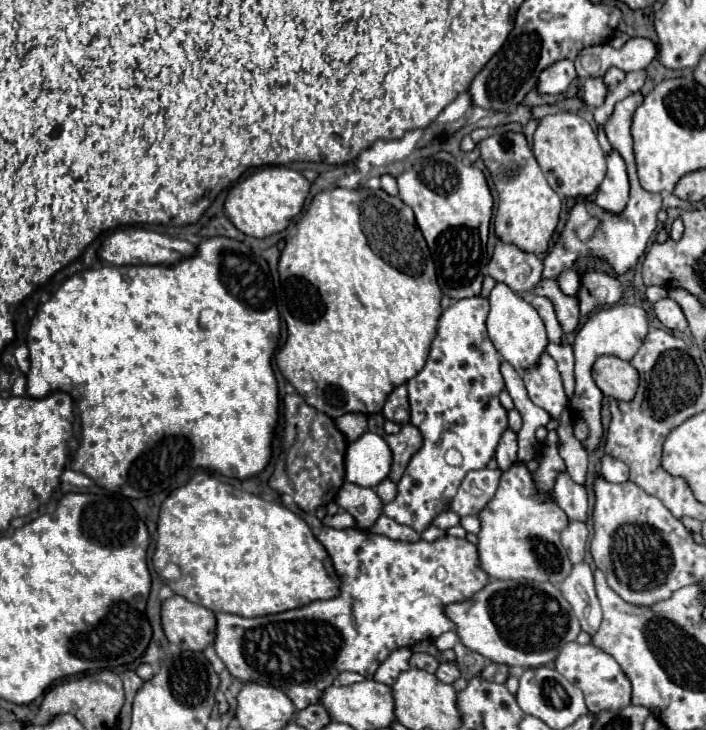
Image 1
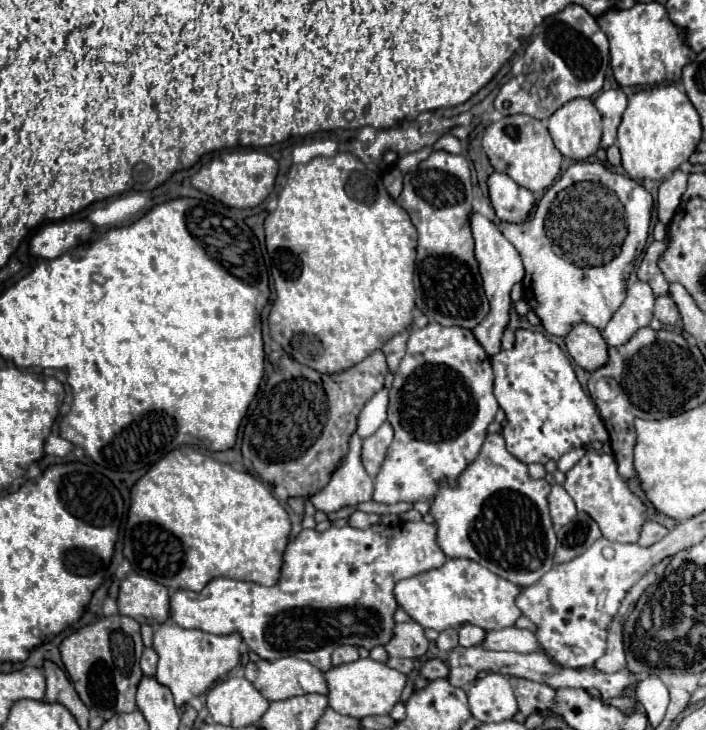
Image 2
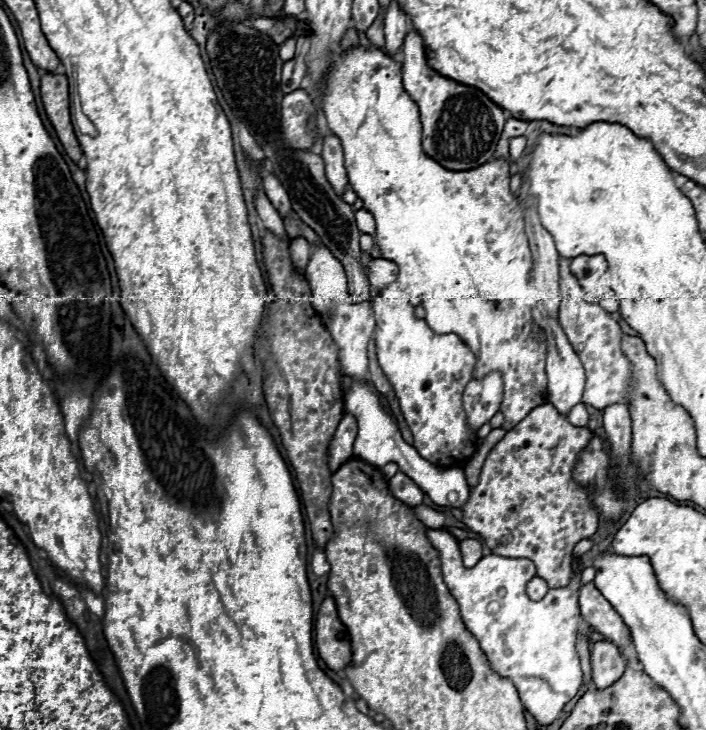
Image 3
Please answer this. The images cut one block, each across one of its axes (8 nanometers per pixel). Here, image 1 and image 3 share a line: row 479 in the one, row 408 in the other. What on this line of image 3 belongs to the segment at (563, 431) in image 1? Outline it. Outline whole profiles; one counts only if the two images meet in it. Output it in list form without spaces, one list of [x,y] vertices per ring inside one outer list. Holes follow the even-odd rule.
[[[576,404],[576,406],[570,410],[568,420],[570,420],[574,426],[586,426],[586,422],[588,422],[586,406],[584,406],[584,404]]]

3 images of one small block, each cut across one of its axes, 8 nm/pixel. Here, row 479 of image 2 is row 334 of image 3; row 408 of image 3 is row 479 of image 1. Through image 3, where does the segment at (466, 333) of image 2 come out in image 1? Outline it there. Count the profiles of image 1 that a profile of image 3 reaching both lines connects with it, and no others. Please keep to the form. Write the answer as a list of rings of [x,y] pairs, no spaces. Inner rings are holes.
[[[472,296],[450,304],[440,318],[438,334],[432,342],[426,366],[406,384],[410,394],[410,422],[422,432],[424,444],[410,460],[402,480],[398,482],[398,494],[392,502],[384,506],[384,514],[396,520],[398,524],[414,528],[418,534],[424,532],[428,526],[432,526],[432,520],[440,512],[446,512],[450,508],[450,502],[464,476],[470,470],[482,470],[490,462],[504,430],[508,428],[506,410],[498,400],[500,392],[504,390],[504,380],[500,374],[500,354],[496,352],[494,344],[486,334],[488,310],[490,310],[488,300],[482,296]],[[450,448],[456,448],[462,454],[462,464],[456,468],[448,466],[444,460],[444,454]]]

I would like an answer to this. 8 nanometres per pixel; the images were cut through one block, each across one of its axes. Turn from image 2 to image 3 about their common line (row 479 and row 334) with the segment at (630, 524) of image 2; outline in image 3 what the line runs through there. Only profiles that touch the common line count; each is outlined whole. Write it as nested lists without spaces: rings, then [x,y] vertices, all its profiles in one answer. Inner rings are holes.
[[[560,258],[560,312],[558,320],[568,336],[568,342],[574,346],[576,354],[580,356],[584,370],[586,370],[586,386],[582,394],[582,402],[588,406],[594,406],[598,410],[604,410],[612,402],[624,402],[628,404],[626,392],[628,392],[628,378],[630,378],[630,366],[628,360],[622,354],[620,338],[622,330],[618,322],[600,306],[590,304],[584,300],[584,294],[578,286],[578,280],[570,272],[570,260]]]

